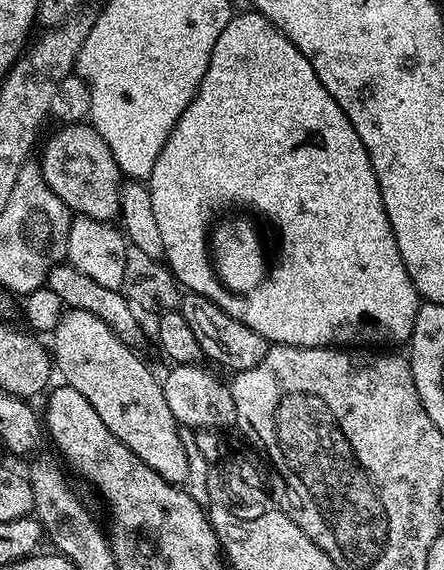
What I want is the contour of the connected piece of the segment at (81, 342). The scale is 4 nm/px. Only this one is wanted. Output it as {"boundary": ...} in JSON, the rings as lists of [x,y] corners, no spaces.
{"boundary":[[[66,309],[61,314],[59,325],[51,333],[53,347],[51,343],[51,359],[55,364],[56,370],[61,371],[61,375],[68,386],[79,389],[87,401],[91,401],[95,413],[99,413],[103,425],[135,453],[145,465],[151,465],[163,481],[184,484],[187,477],[187,453],[183,450],[183,441],[179,441],[179,424],[175,417],[171,417],[171,409],[167,406],[167,400],[163,398],[161,379],[153,376],[153,371],[137,356],[138,352],[129,347],[119,337],[115,337],[113,330],[101,321],[95,313],[89,313],[83,309]]]}

